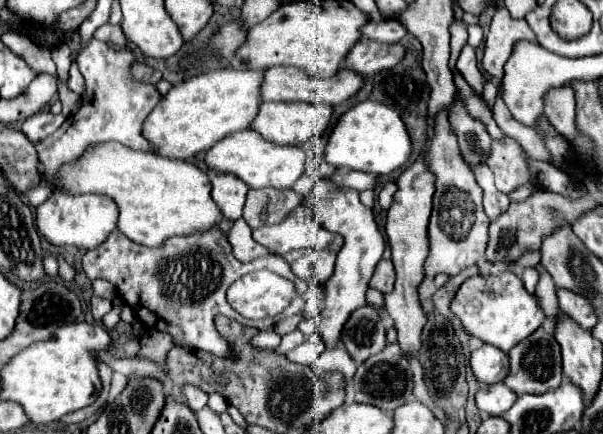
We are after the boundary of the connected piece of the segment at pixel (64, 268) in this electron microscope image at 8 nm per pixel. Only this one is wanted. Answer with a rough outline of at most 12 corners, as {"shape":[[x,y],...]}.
{"shape":[[55,256],[59,264],[59,278],[71,282],[75,276],[71,266],[63,256]]}

